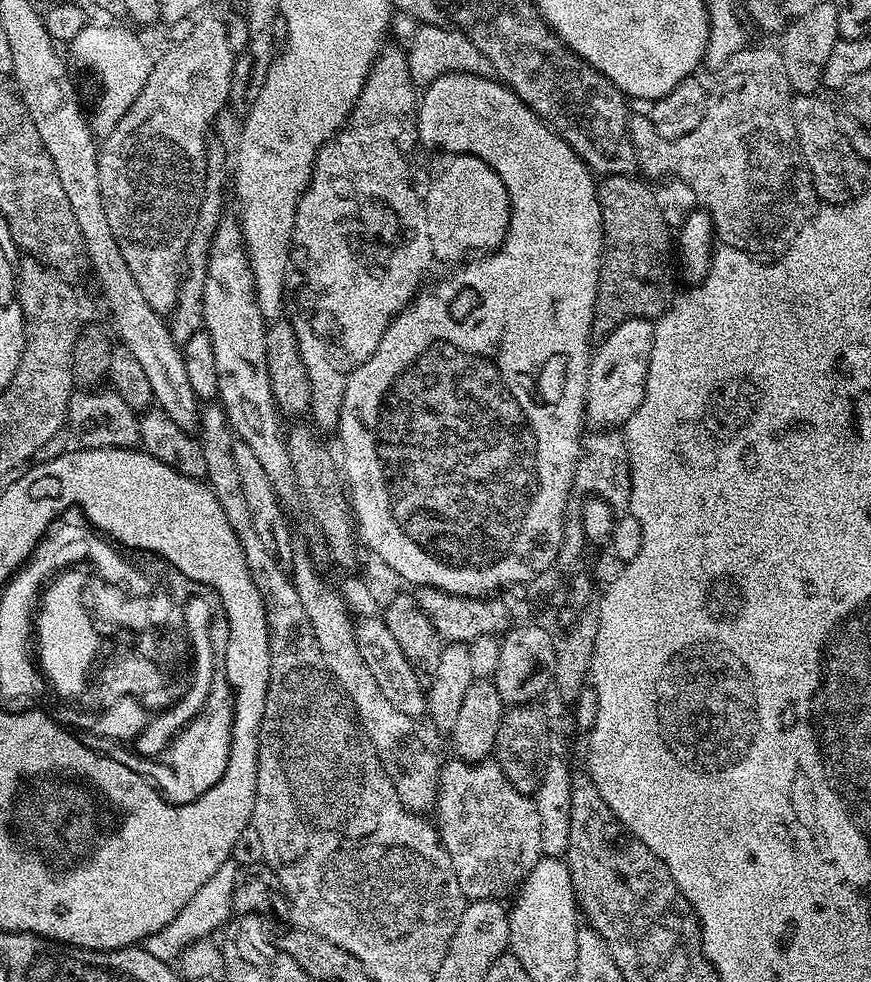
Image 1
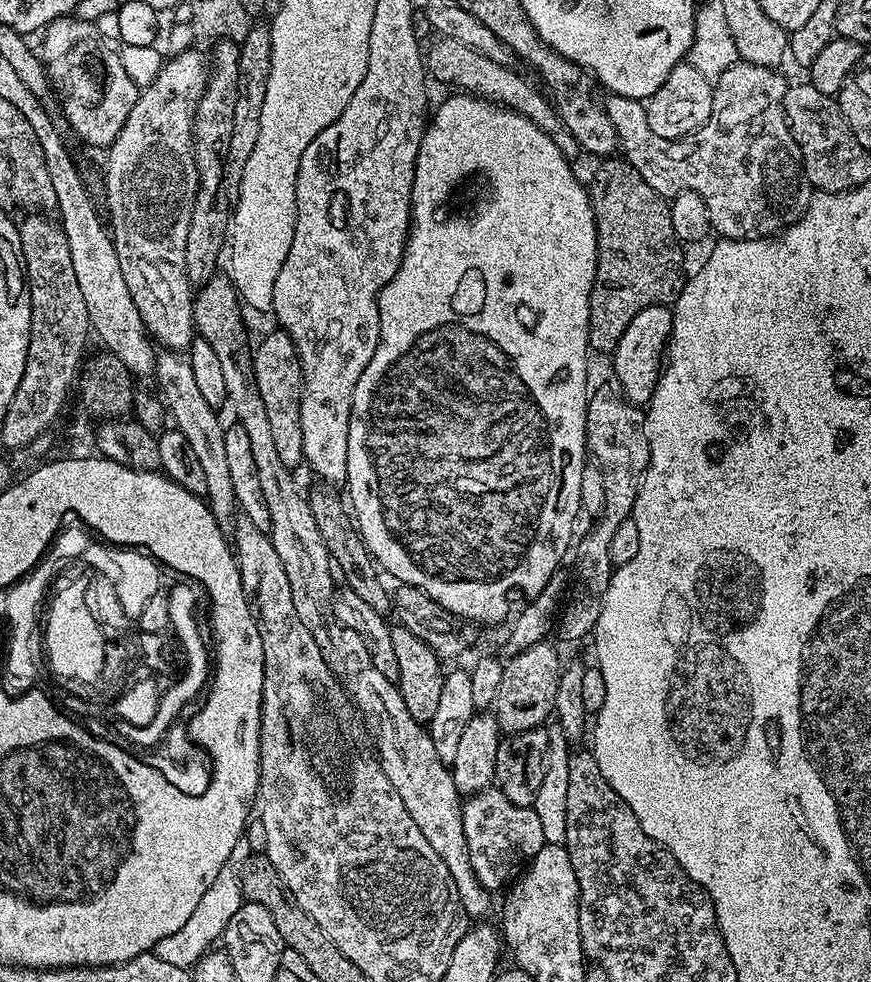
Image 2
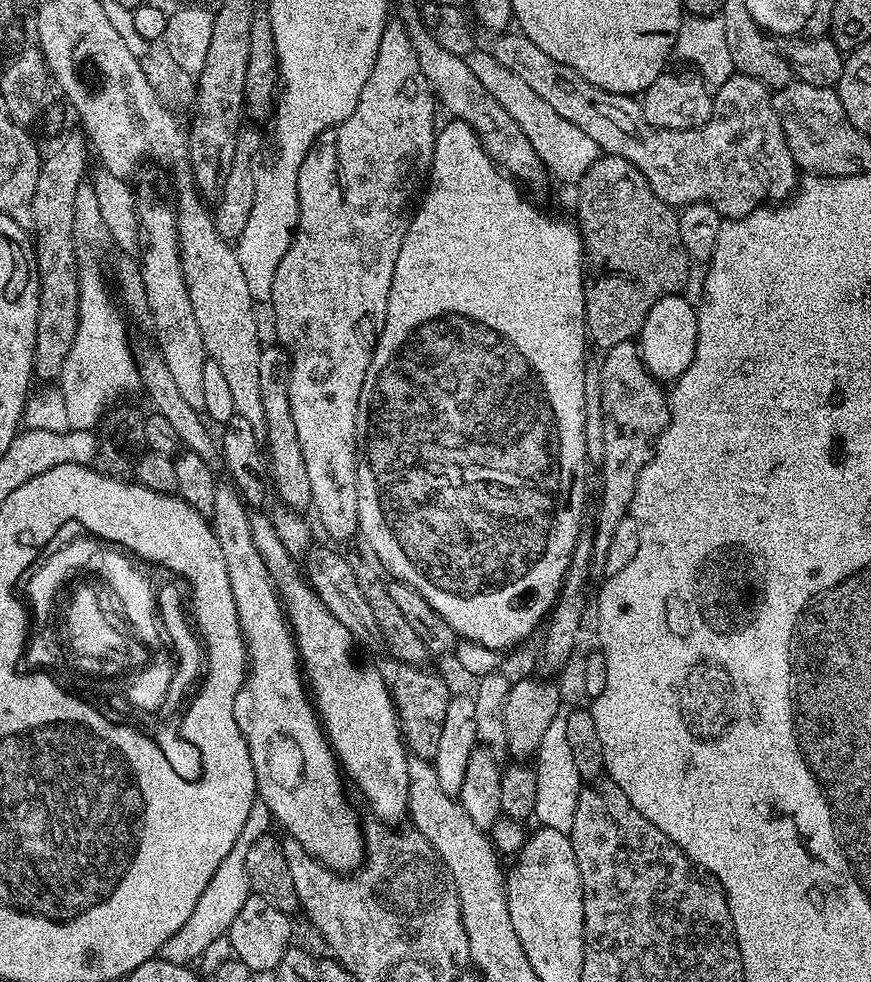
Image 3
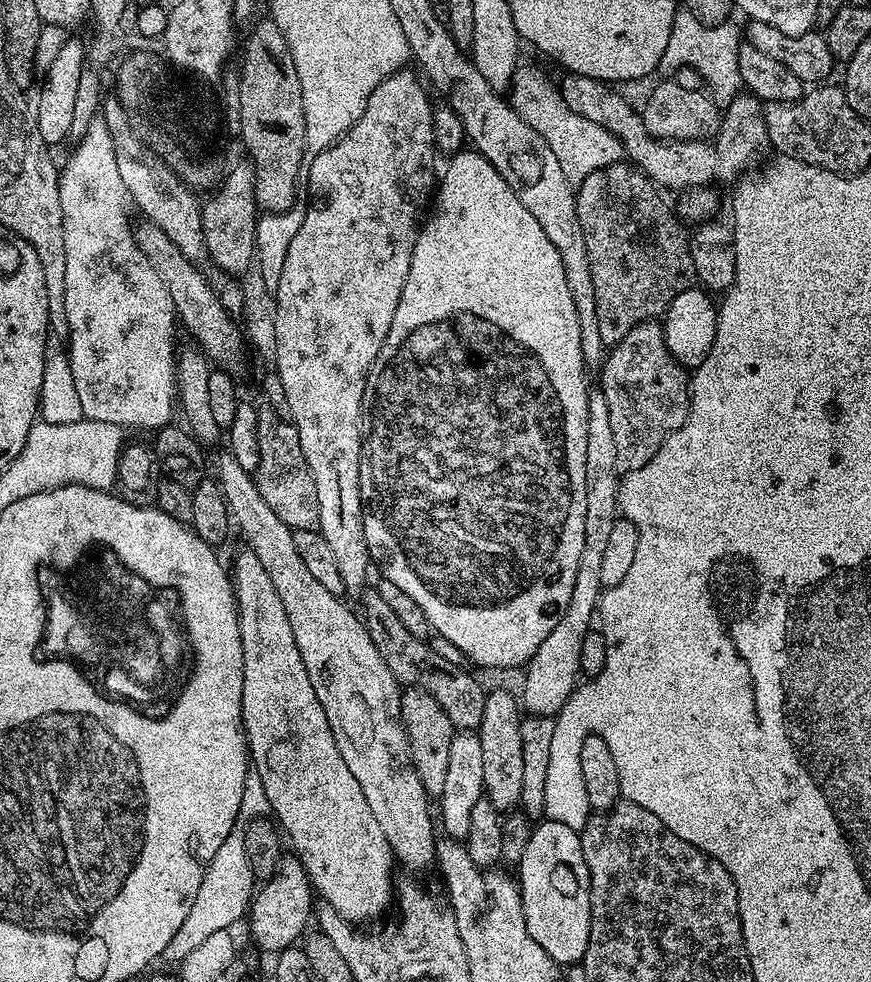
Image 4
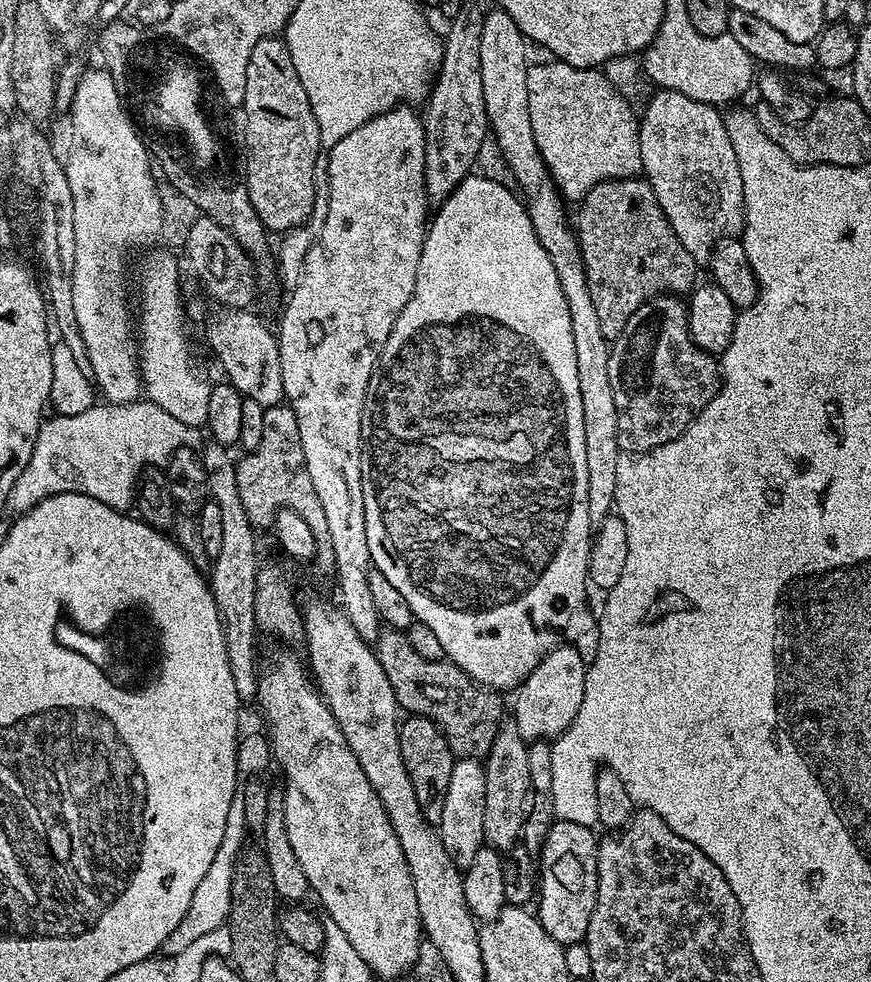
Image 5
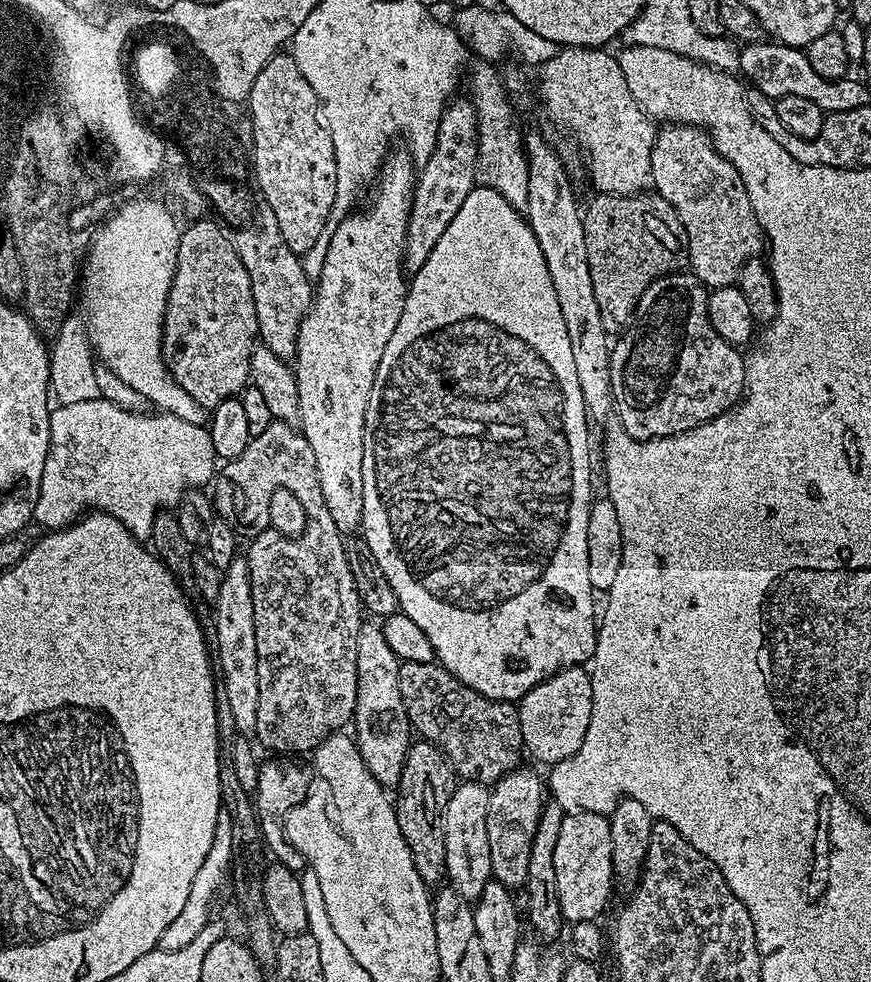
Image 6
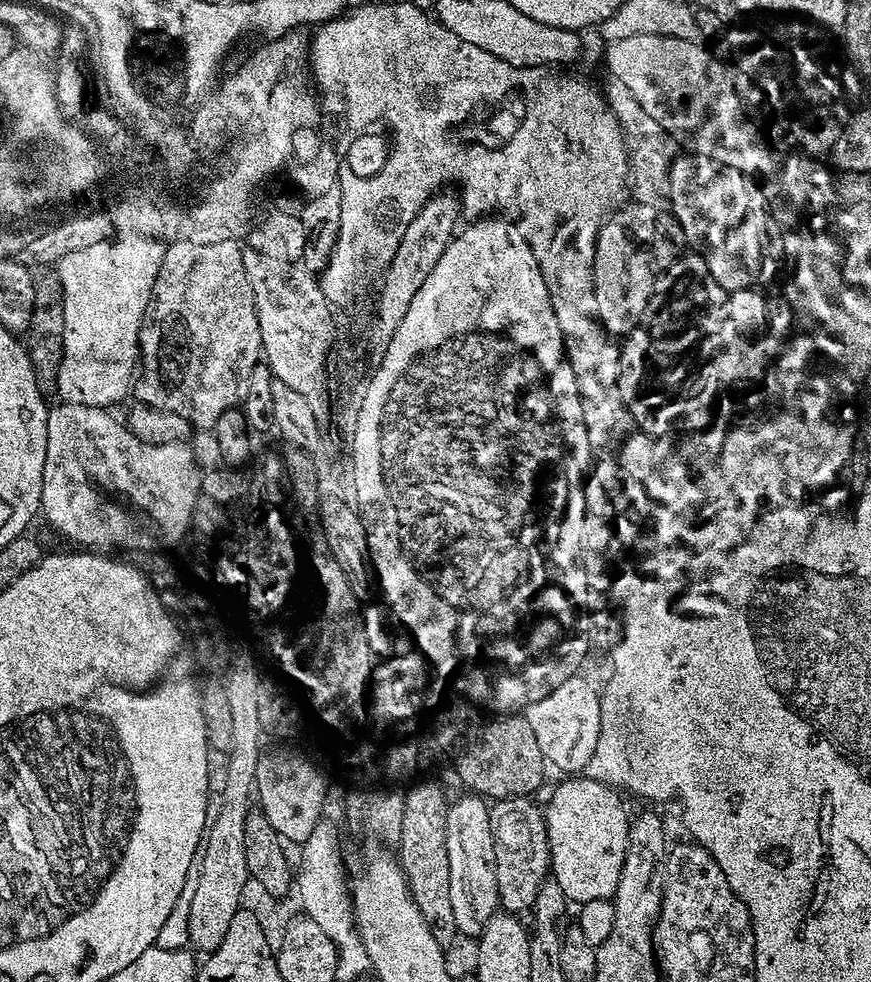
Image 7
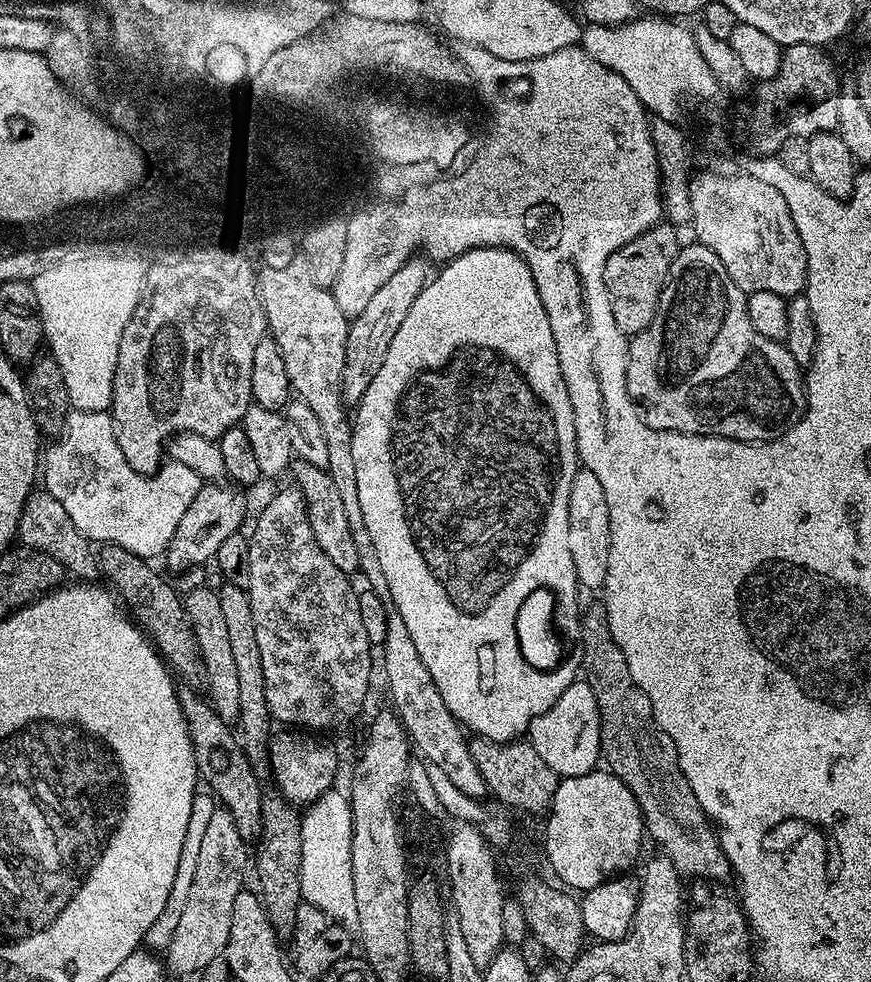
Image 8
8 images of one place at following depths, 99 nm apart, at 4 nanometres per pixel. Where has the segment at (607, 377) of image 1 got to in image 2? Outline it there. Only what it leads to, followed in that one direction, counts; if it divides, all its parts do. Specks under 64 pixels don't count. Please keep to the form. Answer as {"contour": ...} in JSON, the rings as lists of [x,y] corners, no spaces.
{"contour":[[[655,304],[646,306],[646,310],[638,310],[638,314],[634,314],[634,322],[630,322],[622,338],[618,338],[618,346],[610,353],[610,360],[612,372],[620,383],[619,391],[629,404],[644,406],[652,399],[652,391],[660,380],[671,329],[671,307],[667,304]]]}

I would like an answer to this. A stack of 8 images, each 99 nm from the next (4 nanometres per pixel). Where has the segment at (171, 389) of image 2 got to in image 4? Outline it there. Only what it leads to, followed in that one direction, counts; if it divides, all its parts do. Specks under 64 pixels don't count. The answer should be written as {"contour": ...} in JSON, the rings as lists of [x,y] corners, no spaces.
{"contour":[[[247,546],[241,547],[237,554],[236,561],[230,564],[234,573],[234,587],[236,590],[236,610],[238,612],[238,626],[242,638],[242,662],[244,663],[244,677],[242,678],[242,722],[244,723],[244,736],[248,740],[248,755],[254,774],[260,778],[259,787],[266,790],[268,808],[274,813],[283,835],[292,839],[291,851],[300,860],[309,882],[312,885],[315,895],[323,903],[328,904],[342,918],[353,922],[364,922],[360,920],[372,920],[387,910],[388,904],[394,900],[394,875],[392,876],[392,864],[394,857],[390,850],[390,842],[386,842],[386,834],[382,834],[374,813],[370,811],[370,805],[366,803],[366,797],[362,795],[362,786],[358,786],[354,774],[350,774],[346,762],[342,762],[342,754],[338,754],[338,746],[334,742],[334,734],[330,734],[330,722],[326,722],[326,710],[322,710],[322,702],[314,694],[314,686],[310,686],[310,674],[306,674],[306,665],[302,662],[302,654],[298,654],[298,642],[294,642],[294,630],[290,630],[290,618],[286,618],[286,610],[282,606],[282,598],[278,598],[278,590],[274,590],[274,582],[266,574],[258,554],[254,554]]]}

